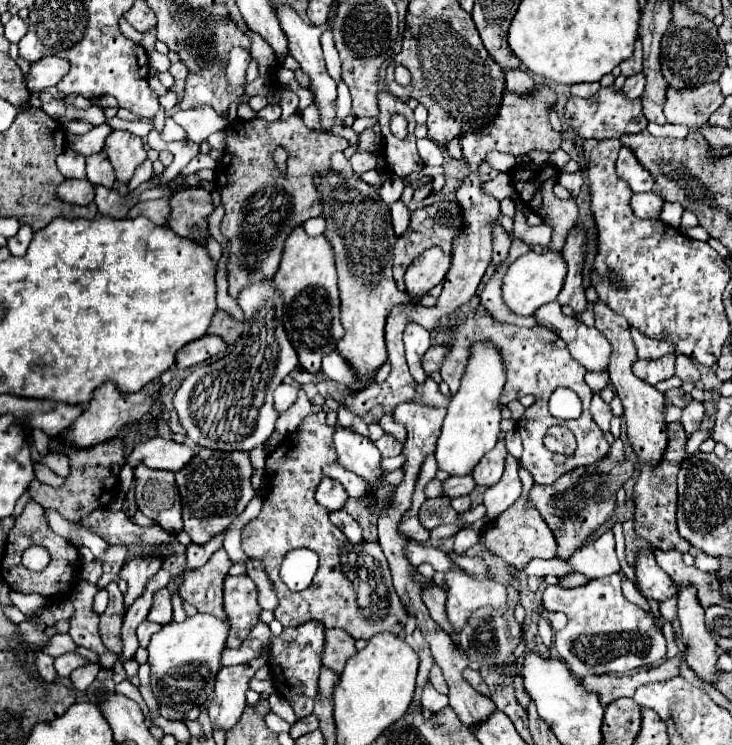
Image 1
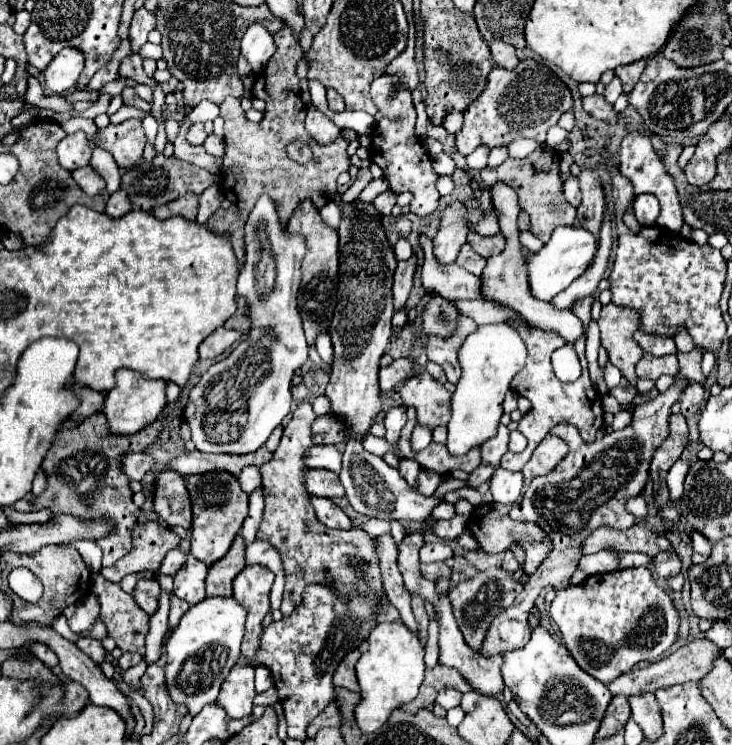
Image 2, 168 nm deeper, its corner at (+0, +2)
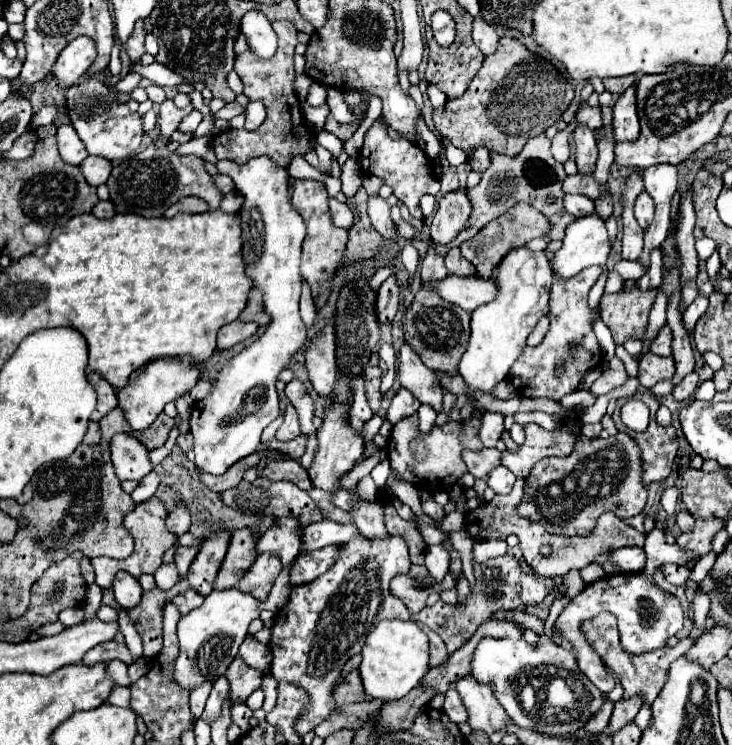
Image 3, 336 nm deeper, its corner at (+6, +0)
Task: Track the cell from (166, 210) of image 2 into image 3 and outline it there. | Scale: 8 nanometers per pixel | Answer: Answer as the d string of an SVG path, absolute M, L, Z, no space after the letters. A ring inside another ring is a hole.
M186 197L186 199L180 199L178 203L174 203L174 207L170 207L166 213L164 213L164 217L172 217L172 215L176 215L176 213L180 213L180 211L184 211L184 213L204 213L204 211L208 211L210 207L208 207L208 203L206 201L202 201L202 199L198 199L198 197Z

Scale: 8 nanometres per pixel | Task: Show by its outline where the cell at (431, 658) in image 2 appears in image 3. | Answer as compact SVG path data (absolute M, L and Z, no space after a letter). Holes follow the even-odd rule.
M428 555L426 557L426 567L428 567L428 571L430 571L430 575L434 577L434 579L444 579L444 575L448 573L448 557L444 555L444 557L438 557L438 555Z

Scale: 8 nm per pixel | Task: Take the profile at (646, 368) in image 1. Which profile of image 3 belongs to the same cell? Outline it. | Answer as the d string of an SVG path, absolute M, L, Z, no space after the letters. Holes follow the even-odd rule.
M646 353L638 363L638 379L646 389L654 387L662 379L670 379L672 375L674 375L672 357L658 357L656 353Z

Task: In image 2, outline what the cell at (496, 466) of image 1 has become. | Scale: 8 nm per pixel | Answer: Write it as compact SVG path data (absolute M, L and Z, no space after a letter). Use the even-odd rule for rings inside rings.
M500 425L498 433L492 439L484 441L484 445L480 447L480 451L482 451L482 465L500 467L500 459L508 451L508 439L510 439L510 429L506 425Z

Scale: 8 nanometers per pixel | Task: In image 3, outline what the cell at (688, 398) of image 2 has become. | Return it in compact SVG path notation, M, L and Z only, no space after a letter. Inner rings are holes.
M690 373L674 387L672 395L676 397L676 401L686 401L686 399L690 399L694 395L696 387L698 387L698 373Z

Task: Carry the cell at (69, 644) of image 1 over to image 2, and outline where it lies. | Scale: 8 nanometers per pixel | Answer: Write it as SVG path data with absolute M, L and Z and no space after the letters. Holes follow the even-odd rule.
M80 637L78 641L76 641L76 647L78 649L82 649L90 659L94 659L96 663L100 663L100 661L104 661L104 655L106 655L106 651L102 649L102 645L100 645L100 641L96 641L96 639L90 639L90 637Z

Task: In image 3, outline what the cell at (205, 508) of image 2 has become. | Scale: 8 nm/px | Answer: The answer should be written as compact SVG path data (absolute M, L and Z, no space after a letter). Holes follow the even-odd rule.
M220 531L220 533L210 535L206 539L206 543L200 545L200 553L196 555L196 559L188 571L190 587L196 593L206 597L214 591L214 579L216 579L216 573L218 573L222 561L224 561L224 555L228 549L228 539L230 539L230 533Z

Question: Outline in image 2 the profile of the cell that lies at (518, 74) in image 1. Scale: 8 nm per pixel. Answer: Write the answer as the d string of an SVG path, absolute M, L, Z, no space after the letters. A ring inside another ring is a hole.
M494 41L490 45L490 51L492 51L492 59L498 67L502 69L516 69L516 65L520 63L520 59L516 57L516 49L508 43L502 43L502 41Z

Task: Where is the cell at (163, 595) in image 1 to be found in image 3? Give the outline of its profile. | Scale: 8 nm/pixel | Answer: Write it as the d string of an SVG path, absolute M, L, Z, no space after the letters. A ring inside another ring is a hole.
M118 571L118 575L114 577L112 593L114 593L114 601L124 609L136 607L142 599L142 587L138 579L134 579L132 575L126 575L126 571Z

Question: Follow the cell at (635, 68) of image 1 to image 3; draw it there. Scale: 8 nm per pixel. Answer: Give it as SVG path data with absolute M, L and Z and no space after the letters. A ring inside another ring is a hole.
M630 75L630 77L618 77L618 79L604 79L604 87L606 87L606 91L620 95L620 93L624 93L634 81L636 81L634 75Z

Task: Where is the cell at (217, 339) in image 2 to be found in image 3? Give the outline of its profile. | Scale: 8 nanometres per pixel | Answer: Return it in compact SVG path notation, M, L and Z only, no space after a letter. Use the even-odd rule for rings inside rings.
M246 321L228 323L218 331L218 347L220 349L230 349L232 345L242 343L242 341L246 341L248 337L252 337L256 333L258 333L258 325L252 323L252 321L250 323L246 323Z

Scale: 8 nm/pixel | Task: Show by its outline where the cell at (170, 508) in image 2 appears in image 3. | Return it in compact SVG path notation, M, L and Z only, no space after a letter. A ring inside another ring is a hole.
M178 503L178 507L168 513L166 527L168 527L168 531L172 531L172 533L178 535L178 537L184 535L184 533L188 533L188 527L190 527L190 513L186 511L186 507L184 507L182 503Z

